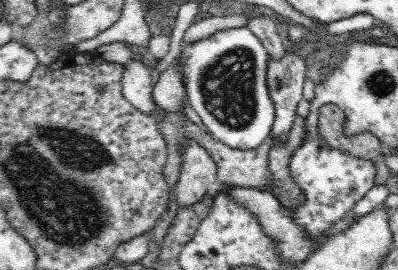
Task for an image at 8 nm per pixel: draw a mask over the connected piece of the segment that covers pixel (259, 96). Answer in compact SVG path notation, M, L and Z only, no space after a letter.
M247 26L224 29L214 33L207 39L196 41L194 44L182 49L182 61L184 61L184 64L182 65L182 73L186 76L184 84L186 85L188 101L190 102L191 107L193 107L193 109L197 112L197 115L201 117L205 127L213 133L212 137L218 139L218 141L223 144L228 145L230 148L238 150L252 150L259 147L259 145L261 145L265 140L268 140L275 119L274 103L271 99L267 85L269 56L267 54L267 50L261 43L261 40L259 40L259 38L257 38L257 36L255 36L255 34L253 34Z

